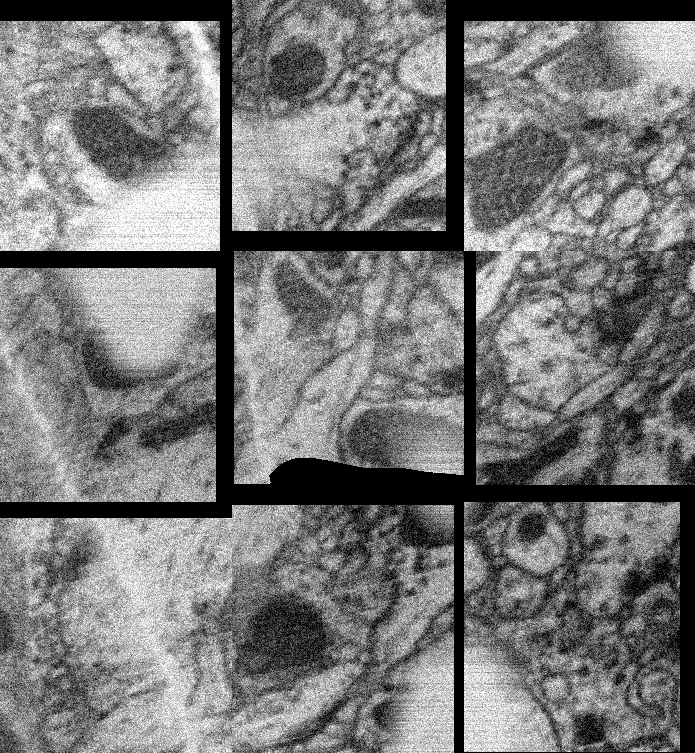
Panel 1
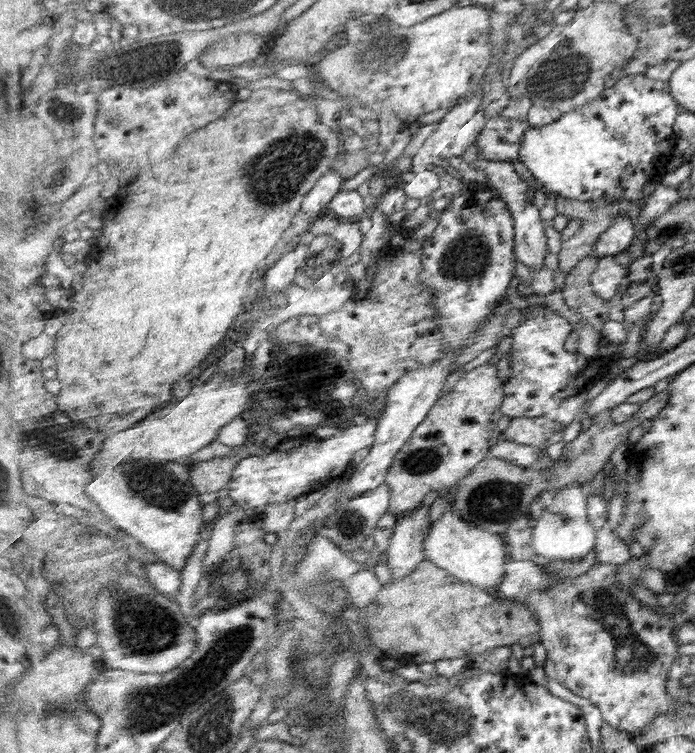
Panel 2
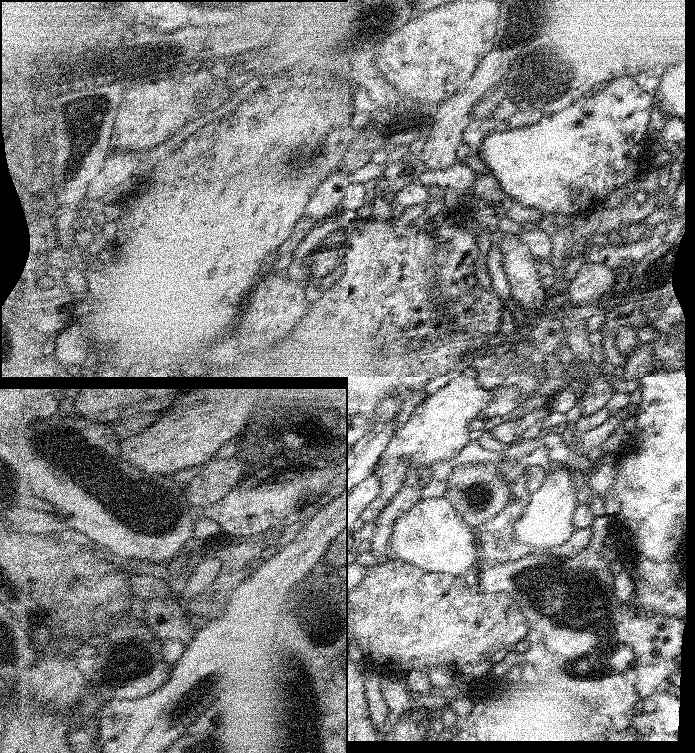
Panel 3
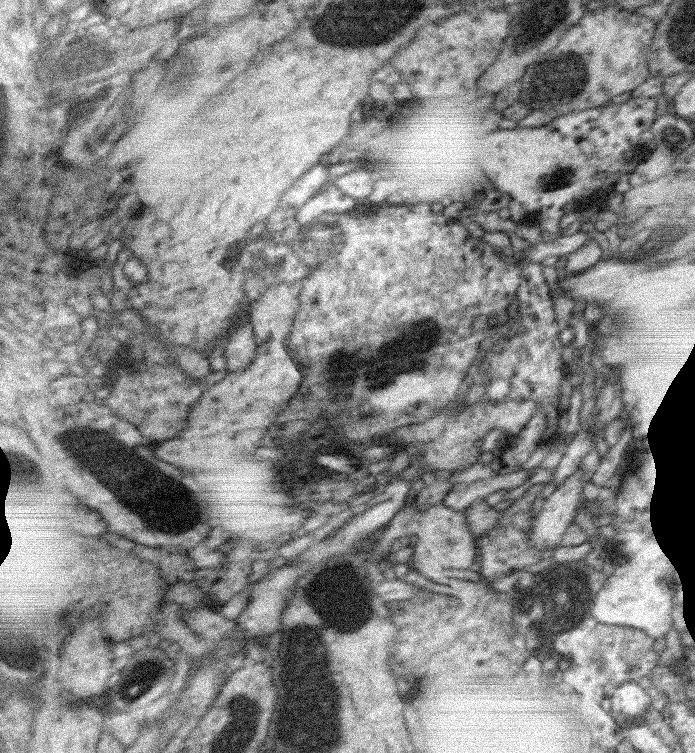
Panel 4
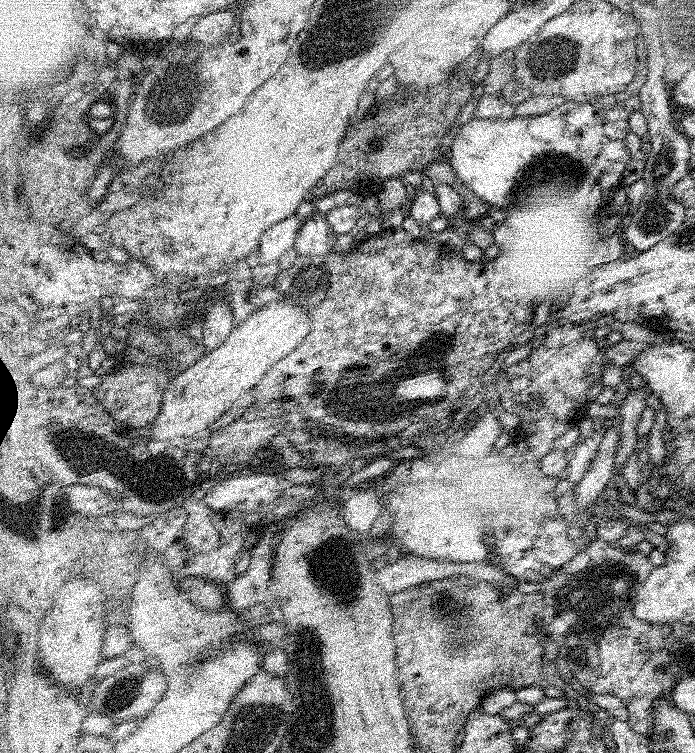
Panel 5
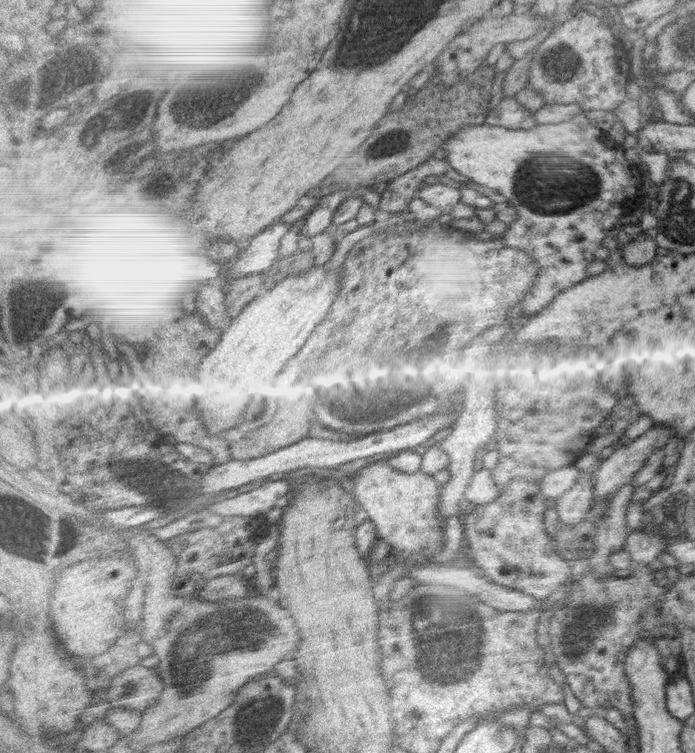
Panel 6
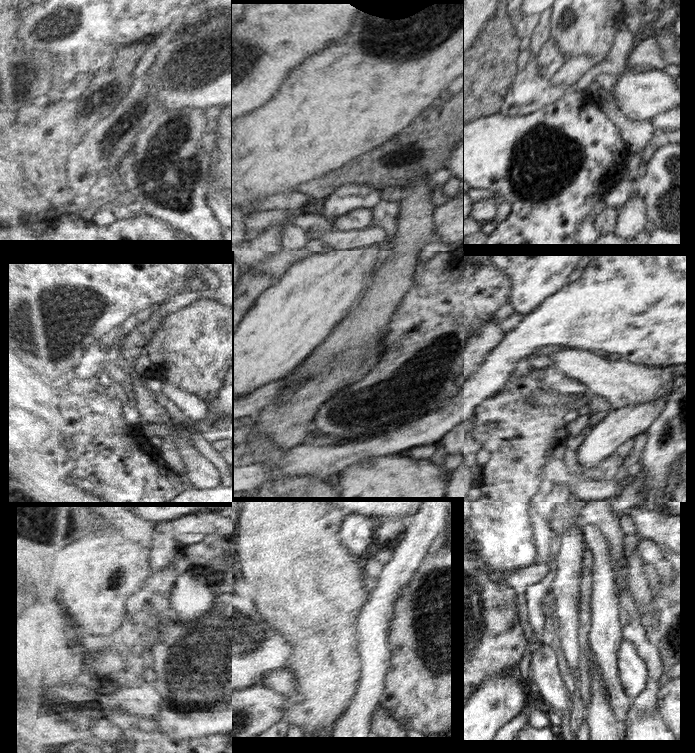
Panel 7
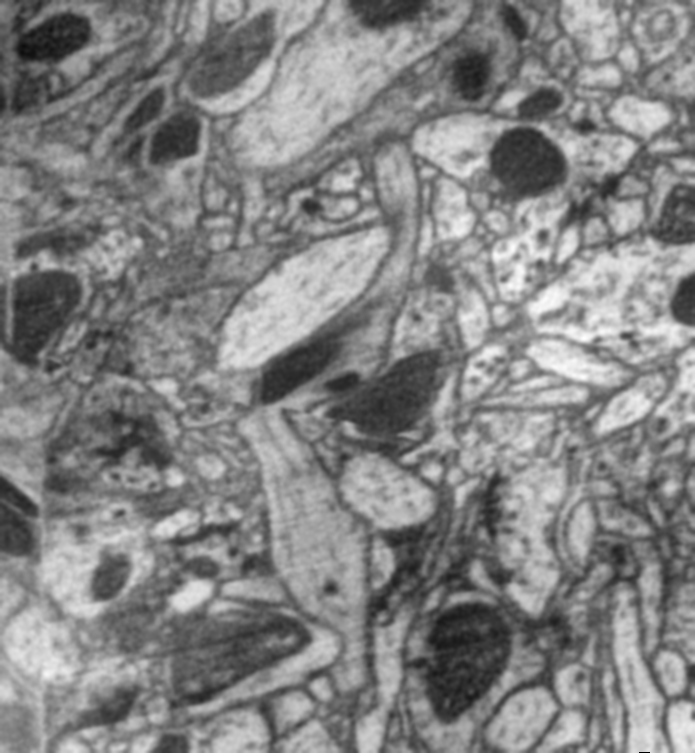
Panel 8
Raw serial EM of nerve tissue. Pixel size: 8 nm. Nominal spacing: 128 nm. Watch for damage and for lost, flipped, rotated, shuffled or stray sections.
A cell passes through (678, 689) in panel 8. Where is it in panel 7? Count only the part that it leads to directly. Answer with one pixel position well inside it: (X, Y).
(633, 672)

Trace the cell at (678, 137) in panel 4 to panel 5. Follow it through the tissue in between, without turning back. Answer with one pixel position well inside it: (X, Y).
(660, 215)

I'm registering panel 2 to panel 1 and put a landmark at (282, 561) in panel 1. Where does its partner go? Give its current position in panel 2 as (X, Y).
(306, 306)

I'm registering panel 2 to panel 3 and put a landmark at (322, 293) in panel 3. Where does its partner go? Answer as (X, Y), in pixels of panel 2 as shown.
(331, 281)

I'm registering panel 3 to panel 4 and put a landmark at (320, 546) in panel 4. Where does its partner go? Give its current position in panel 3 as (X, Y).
(299, 542)

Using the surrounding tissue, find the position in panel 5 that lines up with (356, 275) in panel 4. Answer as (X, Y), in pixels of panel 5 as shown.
(343, 309)

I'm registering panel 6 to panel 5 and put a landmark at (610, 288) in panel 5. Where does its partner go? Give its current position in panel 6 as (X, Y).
(616, 303)

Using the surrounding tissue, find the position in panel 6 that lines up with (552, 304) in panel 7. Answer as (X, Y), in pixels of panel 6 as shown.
(565, 296)

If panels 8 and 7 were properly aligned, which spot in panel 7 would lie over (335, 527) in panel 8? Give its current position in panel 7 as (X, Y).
(307, 516)

